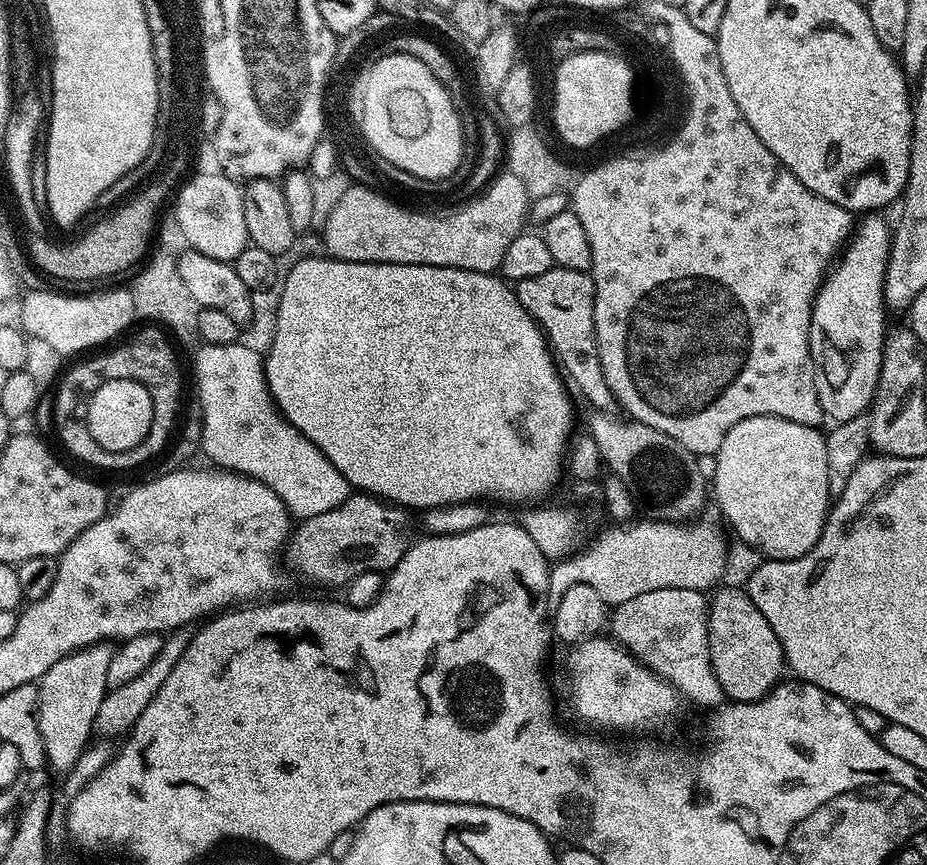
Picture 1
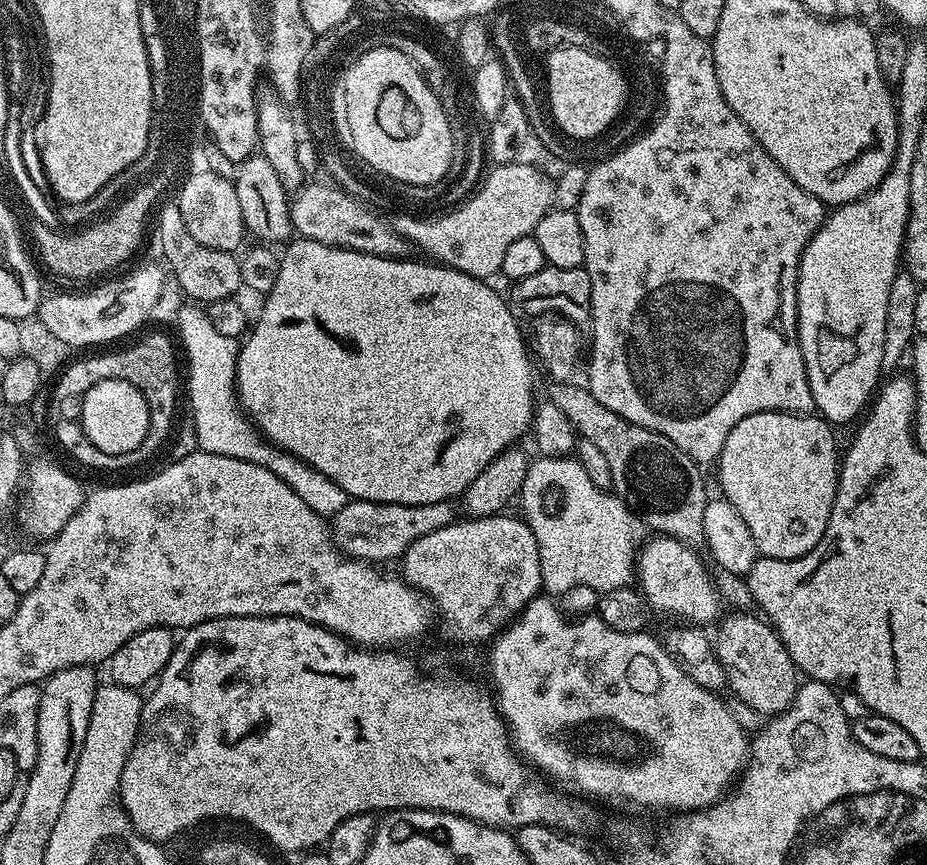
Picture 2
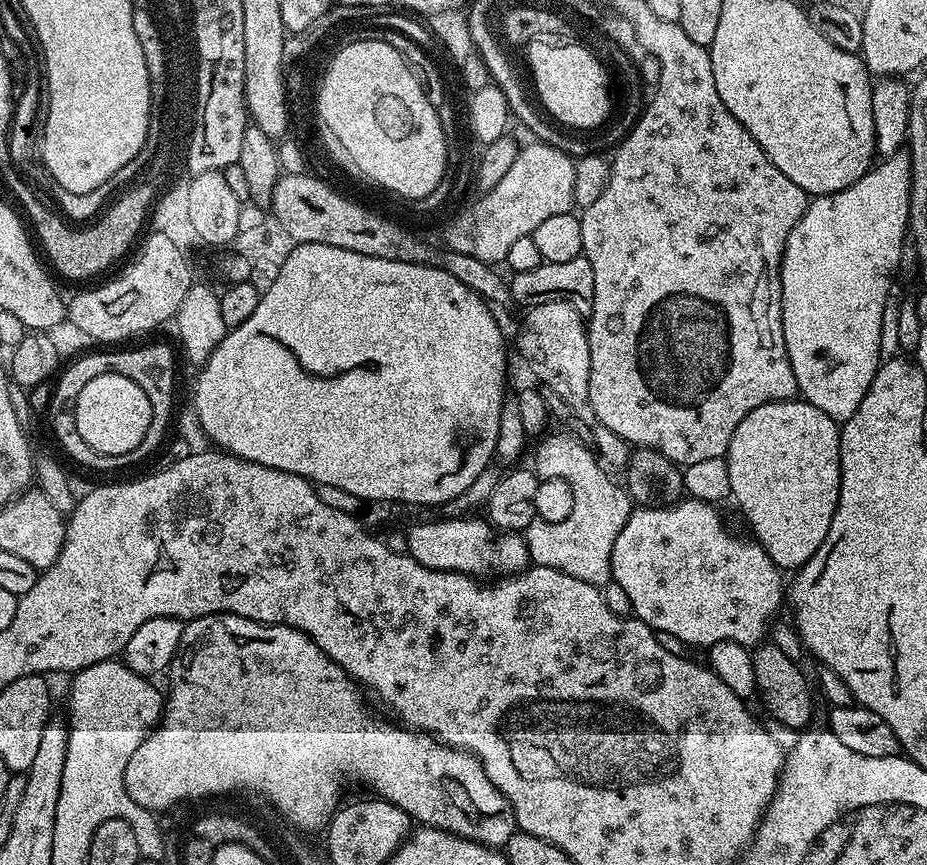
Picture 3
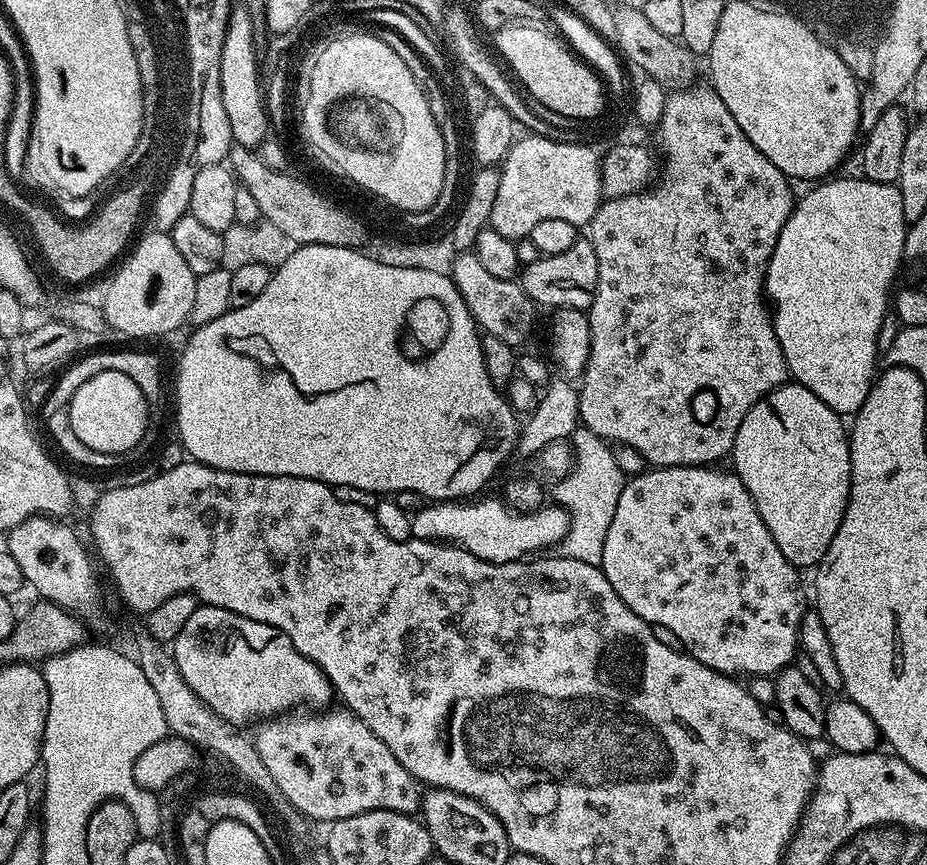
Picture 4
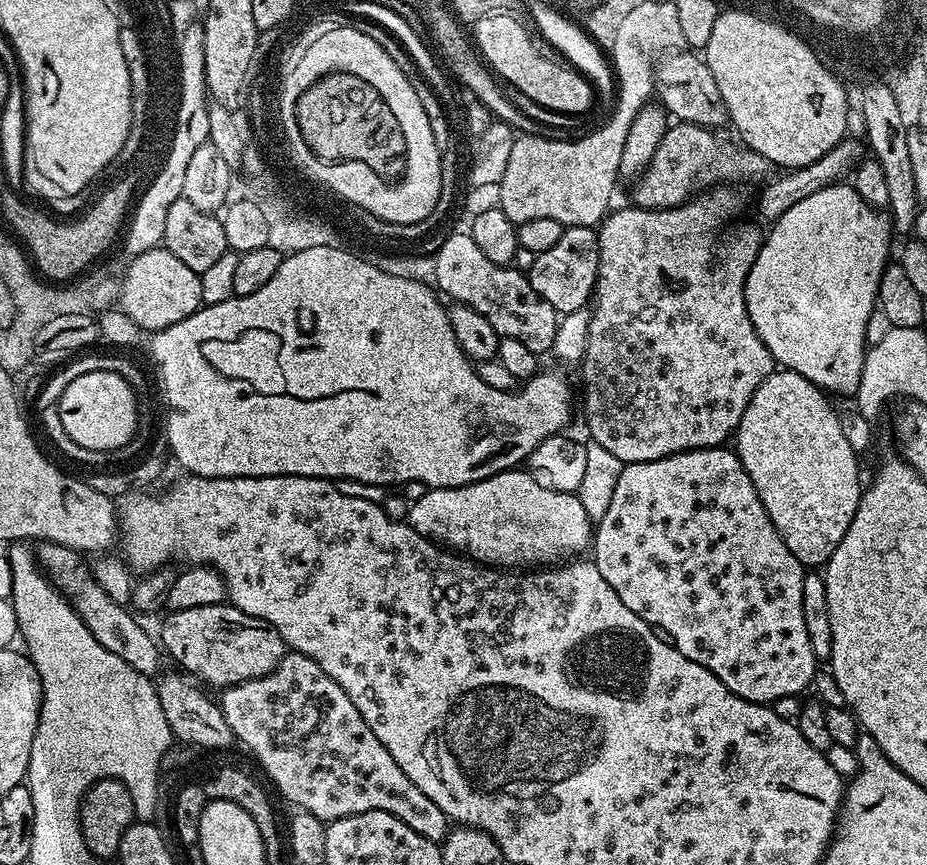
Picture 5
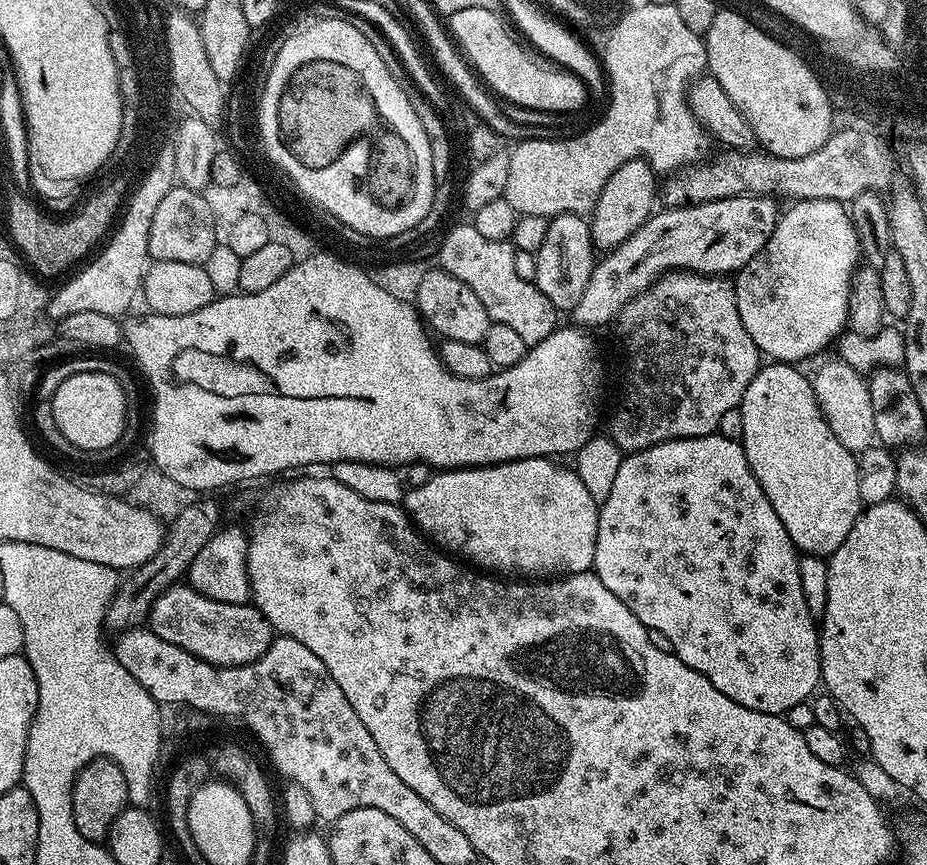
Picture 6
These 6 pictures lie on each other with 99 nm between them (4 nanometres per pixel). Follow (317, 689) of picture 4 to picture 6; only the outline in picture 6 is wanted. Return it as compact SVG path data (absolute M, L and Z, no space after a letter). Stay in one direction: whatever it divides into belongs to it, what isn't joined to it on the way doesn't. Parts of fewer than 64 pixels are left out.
M184 582L173 584L157 598L148 615L148 624L152 632L158 634L158 638L166 638L166 642L174 642L174 646L182 646L182 650L218 666L242 666L254 662L266 654L274 639L274 629L270 622L251 603L234 605L211 600Z

